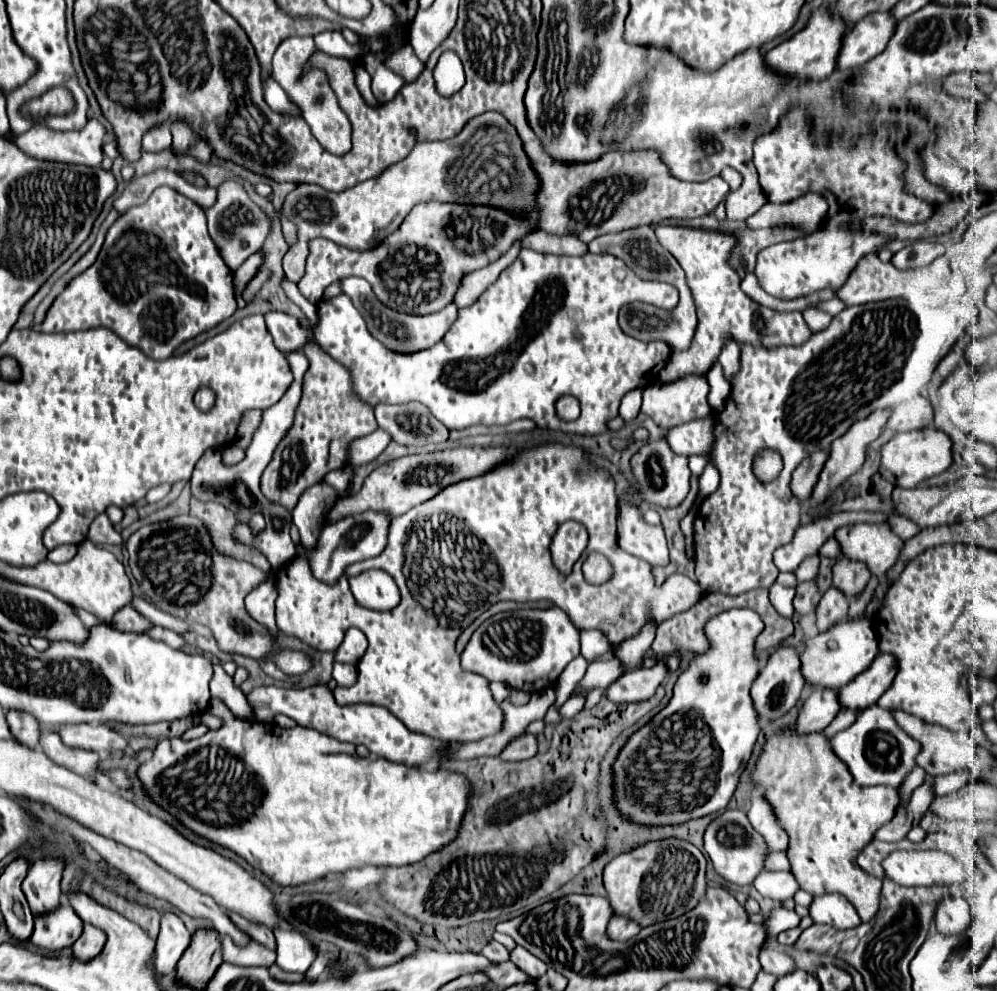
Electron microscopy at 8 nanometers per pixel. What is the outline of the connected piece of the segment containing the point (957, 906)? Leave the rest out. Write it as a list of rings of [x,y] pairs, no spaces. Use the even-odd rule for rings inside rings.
[[[944,898],[936,910],[936,928],[940,934],[962,934],[970,926],[970,910],[964,898]]]

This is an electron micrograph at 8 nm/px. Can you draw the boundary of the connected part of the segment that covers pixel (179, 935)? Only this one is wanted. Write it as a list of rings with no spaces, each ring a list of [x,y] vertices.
[[[176,914],[162,916],[160,936],[156,940],[156,972],[176,974],[176,964],[190,944],[190,932]]]

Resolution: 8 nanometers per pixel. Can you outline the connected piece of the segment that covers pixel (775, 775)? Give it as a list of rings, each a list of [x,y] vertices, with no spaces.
[[[790,726],[768,740],[752,780],[766,788],[764,796],[774,806],[782,828],[790,836],[790,870],[800,888],[812,896],[828,892],[846,896],[858,910],[862,922],[876,916],[882,880],[878,878],[878,884],[872,884],[872,876],[854,860],[874,834],[894,818],[900,804],[898,790],[892,786],[858,786],[846,764],[834,756],[828,740],[820,732],[796,736],[790,732]]]

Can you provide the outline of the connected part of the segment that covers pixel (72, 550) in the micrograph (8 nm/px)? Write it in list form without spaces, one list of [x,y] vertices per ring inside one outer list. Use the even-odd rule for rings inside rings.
[[[58,546],[48,552],[48,560],[50,562],[68,562],[74,558],[74,554],[76,554],[76,546]]]

